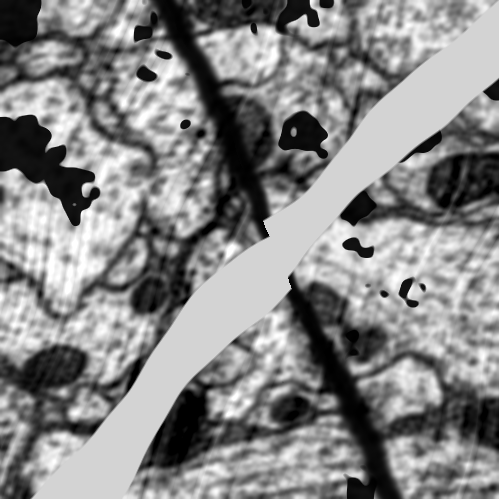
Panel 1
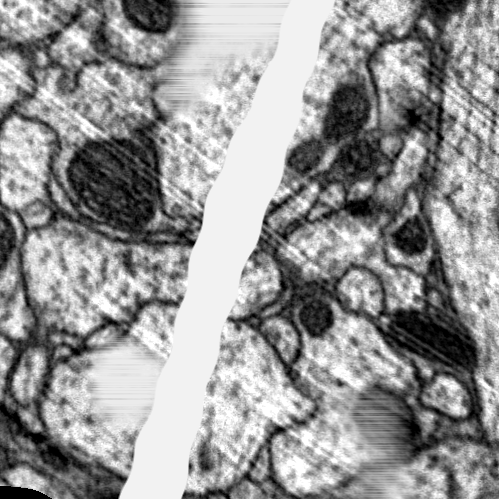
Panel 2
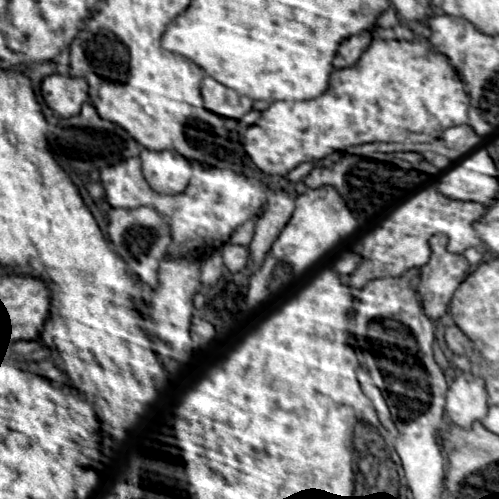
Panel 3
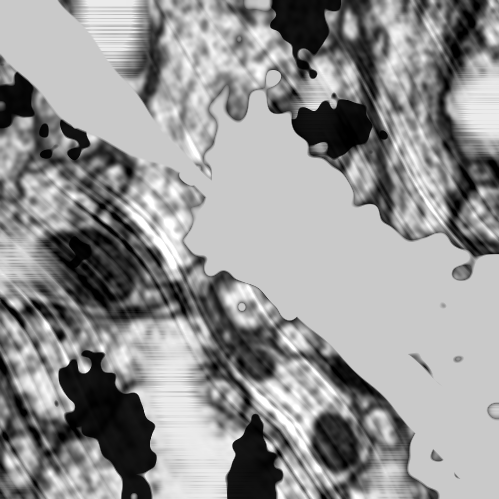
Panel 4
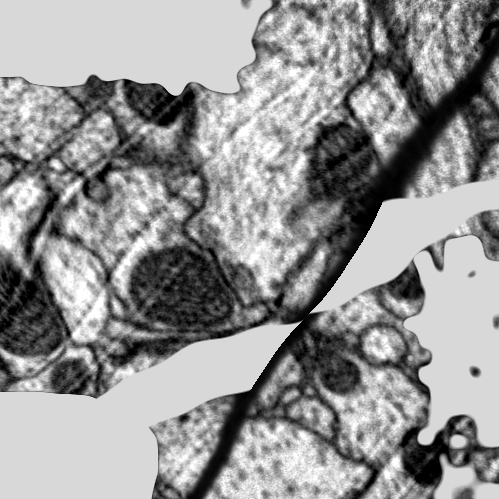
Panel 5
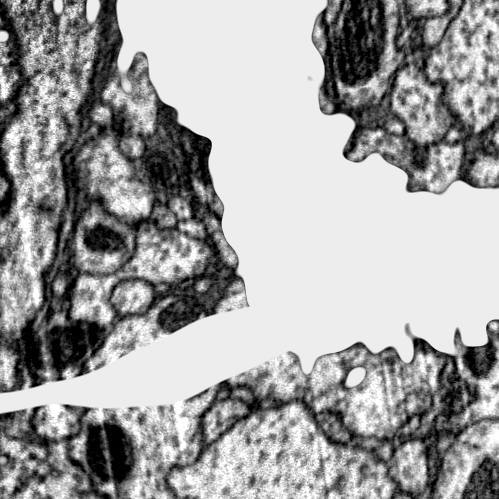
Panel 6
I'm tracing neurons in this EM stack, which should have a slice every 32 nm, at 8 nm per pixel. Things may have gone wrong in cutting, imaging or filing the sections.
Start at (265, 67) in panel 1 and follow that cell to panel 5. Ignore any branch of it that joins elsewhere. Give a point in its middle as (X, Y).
(79, 285)

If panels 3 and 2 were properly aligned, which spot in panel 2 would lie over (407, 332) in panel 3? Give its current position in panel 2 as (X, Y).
(129, 4)

